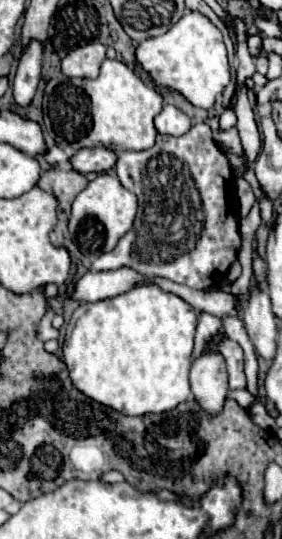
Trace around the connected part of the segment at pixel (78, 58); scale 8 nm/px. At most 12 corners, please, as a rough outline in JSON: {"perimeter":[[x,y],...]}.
{"perimeter":[[86,44],[62,60],[70,78],[94,78],[106,58],[104,44]]}

